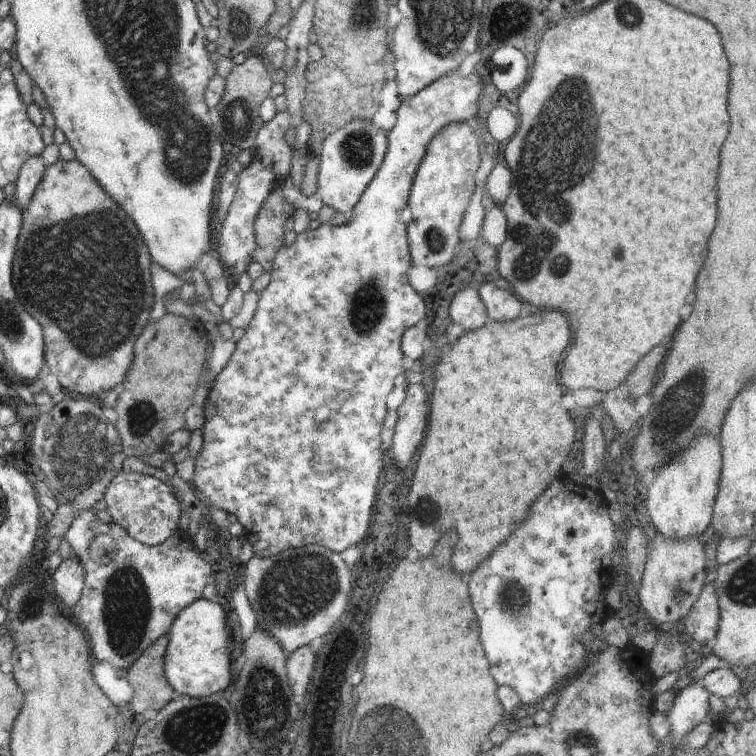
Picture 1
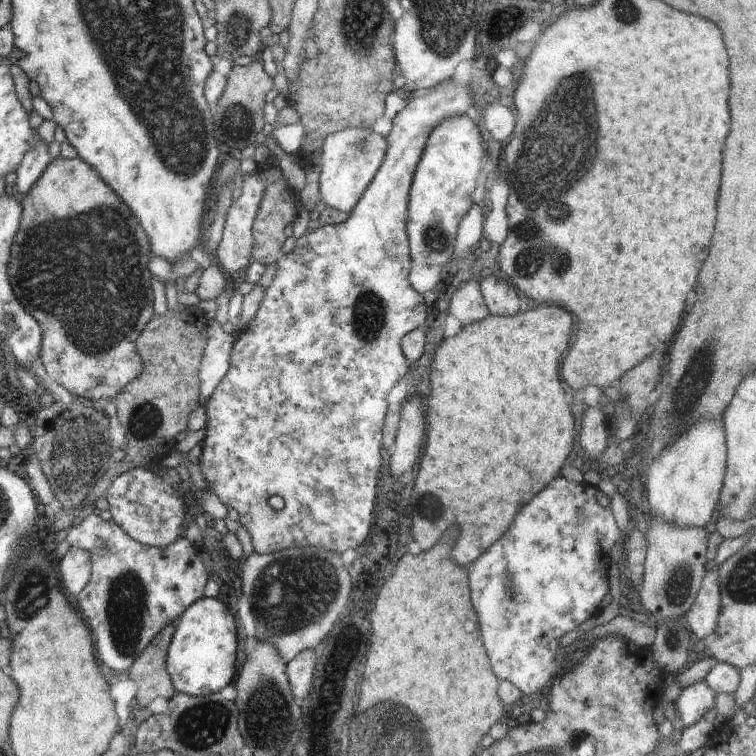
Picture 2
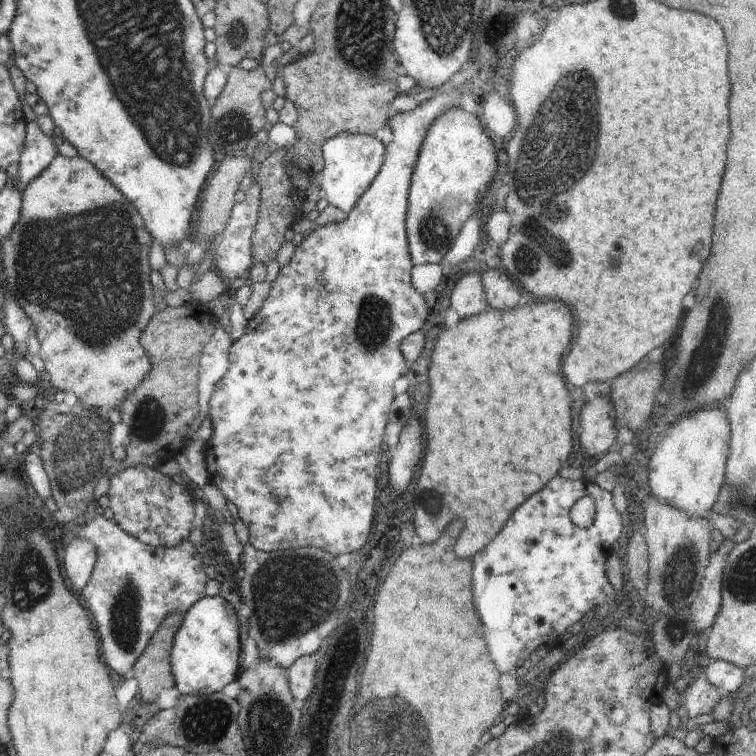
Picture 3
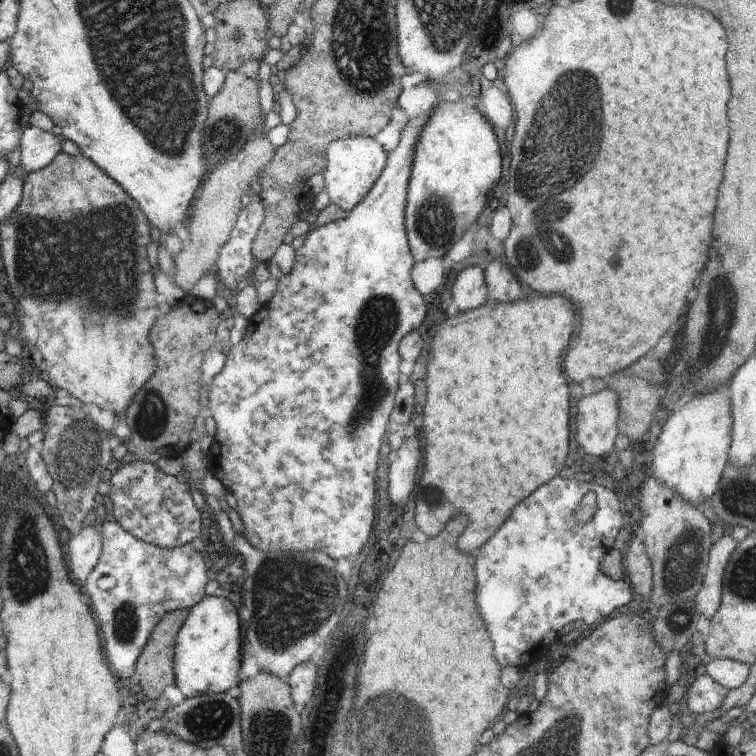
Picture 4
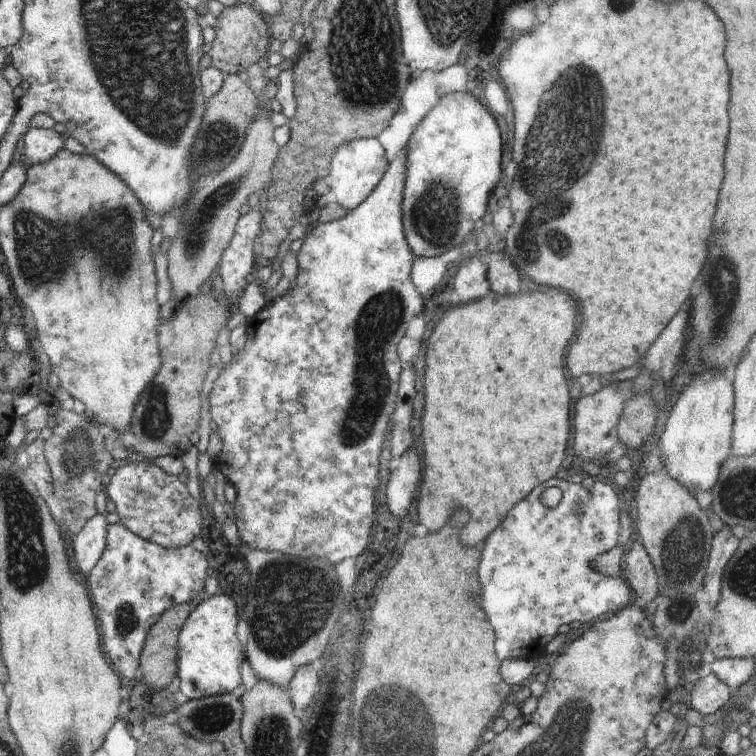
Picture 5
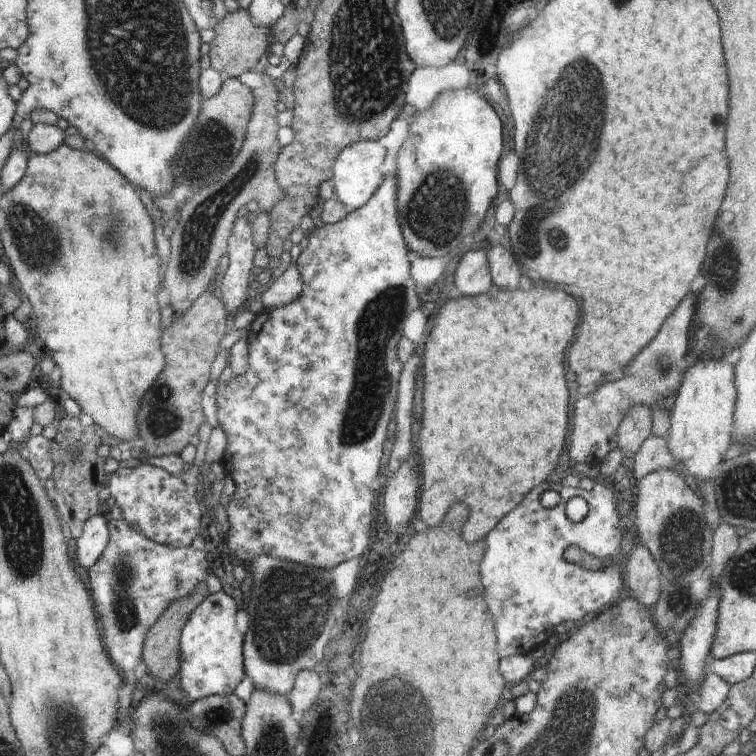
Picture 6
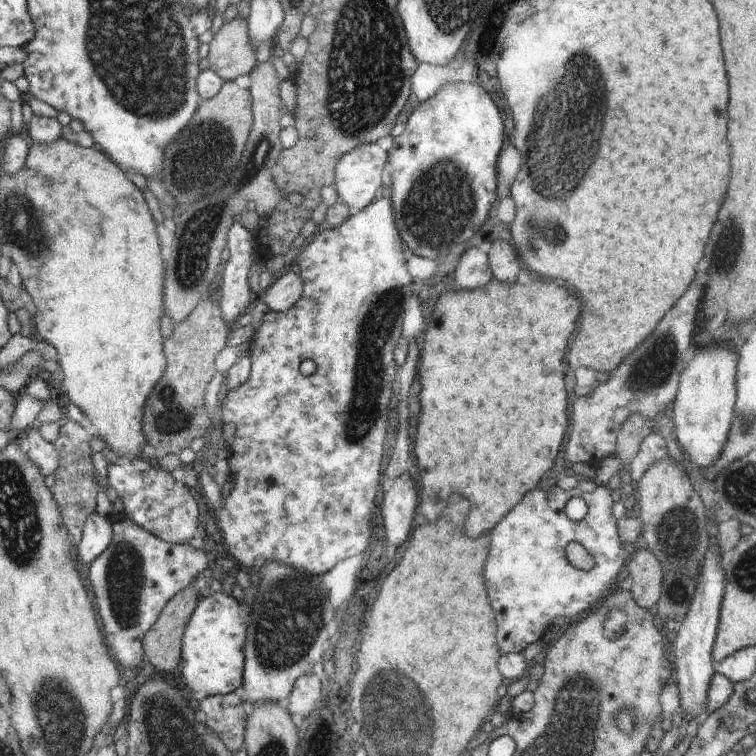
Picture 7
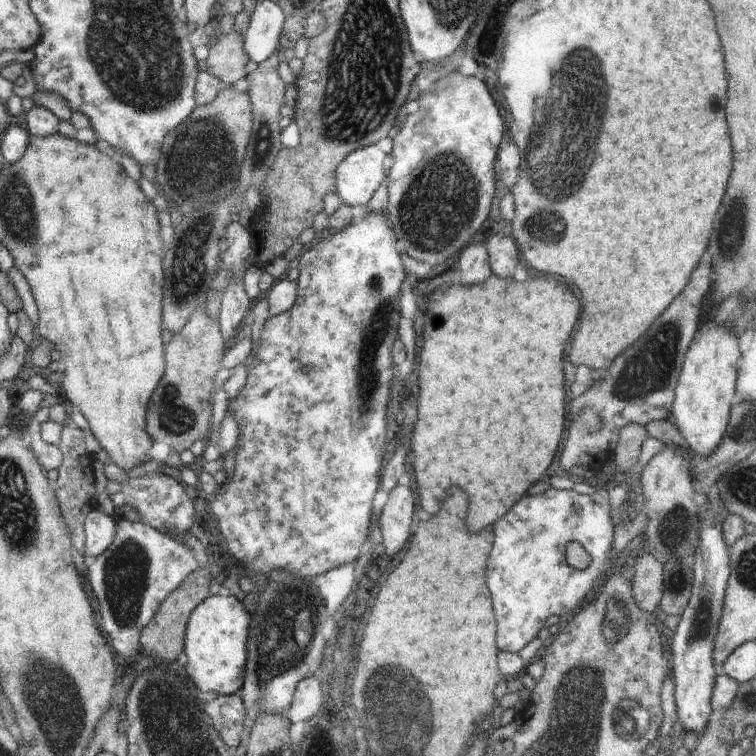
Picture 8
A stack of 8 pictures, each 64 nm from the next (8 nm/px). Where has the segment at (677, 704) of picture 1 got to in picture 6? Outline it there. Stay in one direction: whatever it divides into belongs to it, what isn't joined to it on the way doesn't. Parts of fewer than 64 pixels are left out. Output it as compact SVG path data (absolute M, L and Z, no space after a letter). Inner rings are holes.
M708 670L701 682L699 691L693 701L698 710L706 714L713 713L725 700L730 692L731 684L720 678L714 671Z

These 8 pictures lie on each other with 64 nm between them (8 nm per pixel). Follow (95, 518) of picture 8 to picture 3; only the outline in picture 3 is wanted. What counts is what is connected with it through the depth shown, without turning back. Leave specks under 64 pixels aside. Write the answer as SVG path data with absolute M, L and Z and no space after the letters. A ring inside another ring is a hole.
M74 537L65 546L64 557L60 562L62 573L72 592L79 594L86 586L96 559L96 547L90 541L85 541L85 538Z

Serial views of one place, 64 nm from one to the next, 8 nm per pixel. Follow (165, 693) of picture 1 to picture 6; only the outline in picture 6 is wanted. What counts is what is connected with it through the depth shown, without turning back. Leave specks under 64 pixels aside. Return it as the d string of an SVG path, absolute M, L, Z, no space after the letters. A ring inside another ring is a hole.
M206 581L199 582L190 593L168 605L168 608L159 616L152 628L149 628L143 644L143 660L146 662L147 672L158 680L170 680L180 666L180 645L182 629L194 609L209 595Z

